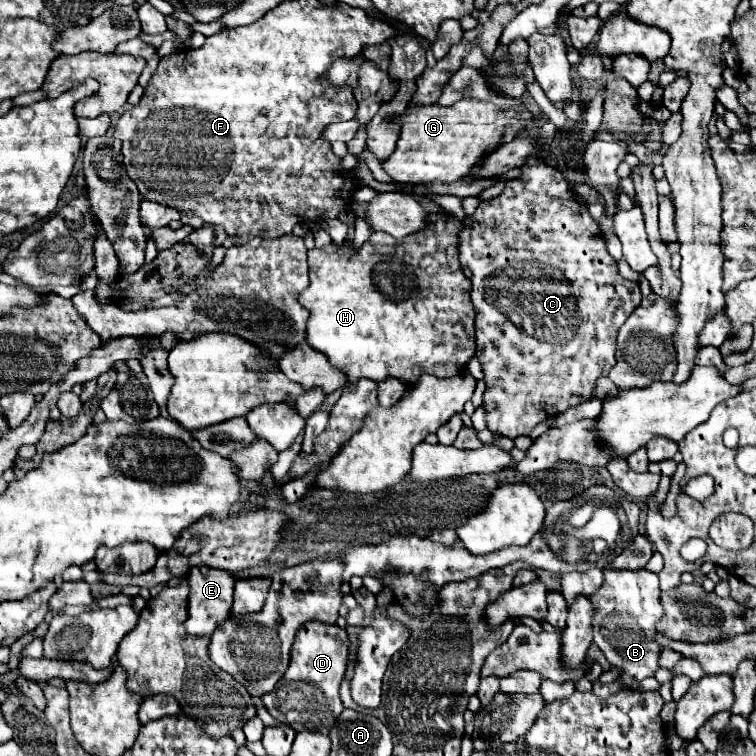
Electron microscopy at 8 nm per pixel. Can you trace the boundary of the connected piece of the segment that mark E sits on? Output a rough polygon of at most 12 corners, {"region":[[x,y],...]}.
{"region":[[216,568],[186,576],[194,636],[212,636],[230,618],[234,578]]}

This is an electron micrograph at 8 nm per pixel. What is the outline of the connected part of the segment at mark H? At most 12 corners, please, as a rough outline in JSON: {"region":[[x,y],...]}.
{"region":[[460,220],[308,252],[306,340],[412,386],[474,356]]}

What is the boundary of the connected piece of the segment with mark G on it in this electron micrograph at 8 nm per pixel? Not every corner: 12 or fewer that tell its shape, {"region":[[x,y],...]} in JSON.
{"region":[[416,106],[382,162],[398,182],[456,182],[536,132],[528,110]]}

